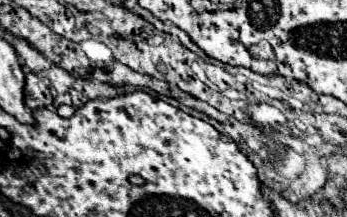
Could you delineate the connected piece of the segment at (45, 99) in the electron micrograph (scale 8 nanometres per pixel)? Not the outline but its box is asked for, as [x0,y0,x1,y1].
[23,73,53,109]

